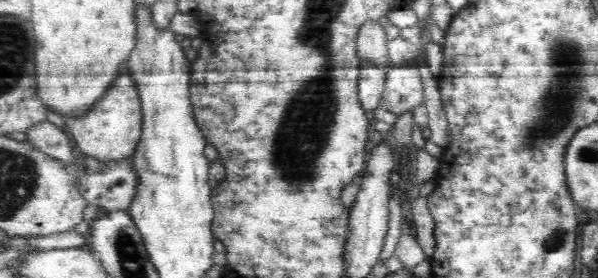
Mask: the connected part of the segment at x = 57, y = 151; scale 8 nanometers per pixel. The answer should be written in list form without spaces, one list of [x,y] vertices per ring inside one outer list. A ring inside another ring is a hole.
[[[33,122],[33,125],[29,125],[22,133],[25,135],[25,142],[38,151],[47,153],[55,159],[75,162],[71,148],[73,141],[70,141],[53,122]]]

